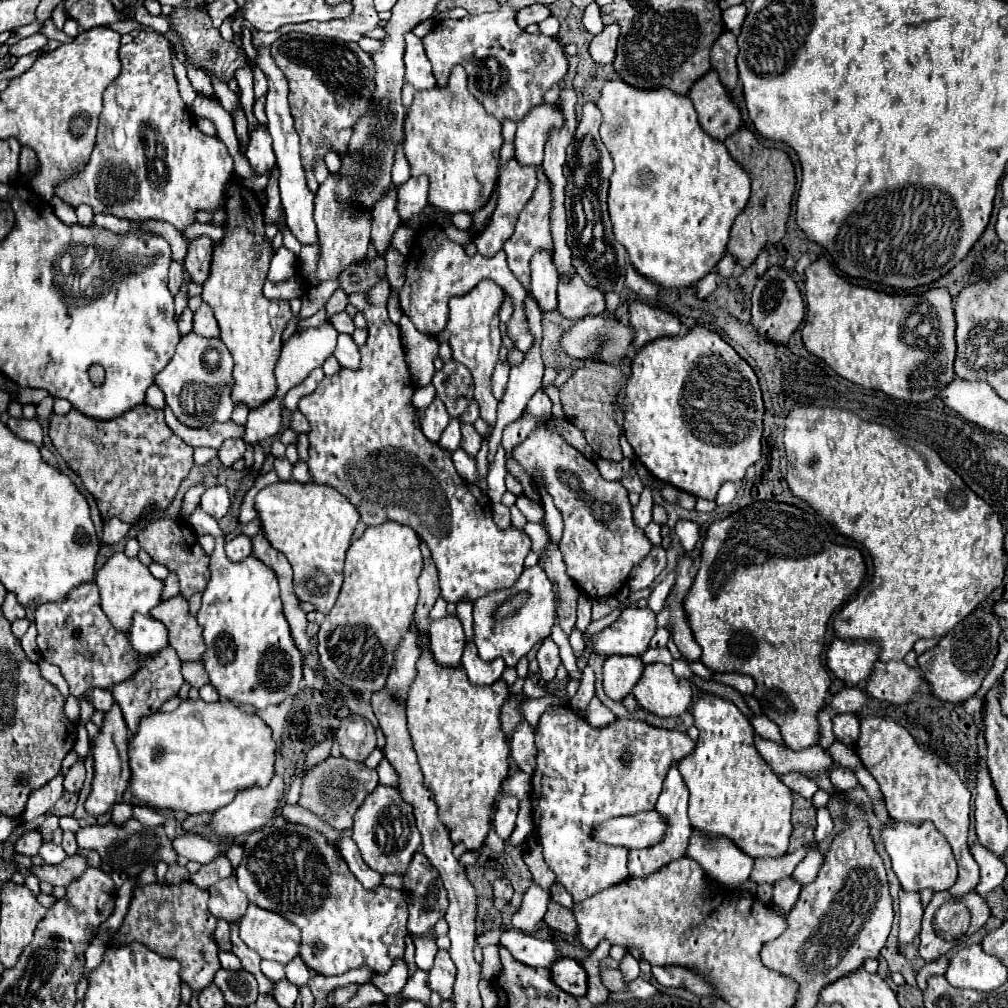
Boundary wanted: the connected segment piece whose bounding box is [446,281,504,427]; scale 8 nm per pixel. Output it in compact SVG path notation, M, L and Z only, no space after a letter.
M480 281L466 295L458 295L450 299L450 317L448 317L448 343L452 347L452 359L466 365L474 377L474 399L480 405L480 417L486 419L492 427L496 423L496 397L492 395L490 377L498 363L500 351L500 307L504 301L504 291L490 281Z

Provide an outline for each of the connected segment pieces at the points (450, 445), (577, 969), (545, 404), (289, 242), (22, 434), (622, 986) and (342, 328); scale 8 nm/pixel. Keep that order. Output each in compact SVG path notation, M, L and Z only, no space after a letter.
M452 419L448 423L448 427L444 429L442 437L440 437L440 447L448 449L448 451L456 451L460 447L460 441L462 441L462 435L460 435L460 421L458 419Z
M558 959L552 967L552 977L556 979L556 985L564 991L568 991L570 995L586 995L588 991L588 973L584 969L584 965L576 959Z
M538 391L538 393L534 393L534 397L528 401L526 411L532 411L534 415L538 415L538 417L542 417L542 419L550 419L550 417L552 417L552 399L550 399L544 391Z
M280 221L280 229L282 229L282 233L284 233L284 245L290 249L290 251L294 251L296 255L300 255L300 249L302 249L302 245L300 245L300 241L286 229L286 225L284 225L284 221Z
M10 417L8 427L24 441L30 441L34 445L42 445L42 427L36 419L14 419Z
M604 969L600 975L602 975L602 983L604 983L610 991L626 991L628 985L630 985L630 983L624 979L622 971L618 971L618 969Z
M340 311L340 313L336 313L332 319L330 319L330 323L336 327L336 331L340 331L340 333L352 333L354 331L354 325L352 325L352 317L346 313L346 311Z

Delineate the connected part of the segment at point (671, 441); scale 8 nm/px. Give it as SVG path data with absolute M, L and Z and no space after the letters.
M696 325L684 337L660 337L642 347L632 359L624 433L634 455L664 483L696 497L714 499L722 483L740 483L750 465L762 455L764 401L754 369L714 331Z

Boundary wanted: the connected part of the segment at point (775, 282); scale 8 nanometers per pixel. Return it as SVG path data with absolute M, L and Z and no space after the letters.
M774 265L762 277L758 277L754 293L752 293L752 323L770 341L788 343L790 335L802 323L804 313L806 313L806 305L804 305L802 293L796 281L792 279L790 271L786 271L782 265Z

